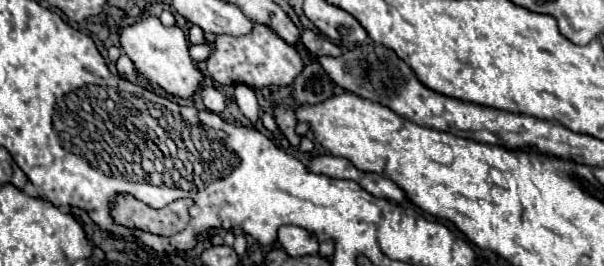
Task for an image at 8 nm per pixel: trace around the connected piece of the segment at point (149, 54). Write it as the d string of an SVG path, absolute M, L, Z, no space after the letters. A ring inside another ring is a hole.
M145 17L139 19L127 27L121 29L119 35L121 49L125 55L133 61L135 69L145 75L151 83L157 83L171 95L189 97L197 91L201 81L201 71L195 67L191 55L189 55L189 41L183 29L179 27L165 27L157 17Z

